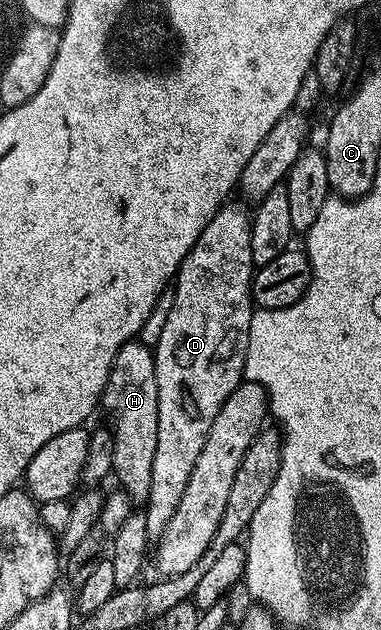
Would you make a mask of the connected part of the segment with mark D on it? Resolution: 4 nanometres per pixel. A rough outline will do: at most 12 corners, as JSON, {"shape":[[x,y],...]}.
{"shape":[[219,208],[153,344],[147,538],[245,380],[251,216]]}

